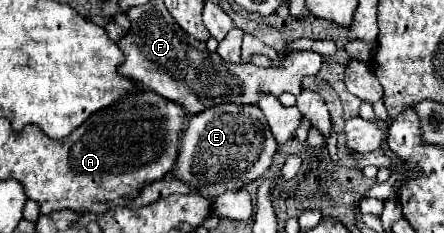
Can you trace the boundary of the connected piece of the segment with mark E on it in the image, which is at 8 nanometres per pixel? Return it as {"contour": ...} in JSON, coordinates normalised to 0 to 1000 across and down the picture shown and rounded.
{"contour":[[[493,446],[457,489],[430,498],[408,592],[394,755],[448,815],[453,841],[493,841],[507,815],[538,815],[583,764],[615,695],[624,609],[579,451]]]}

